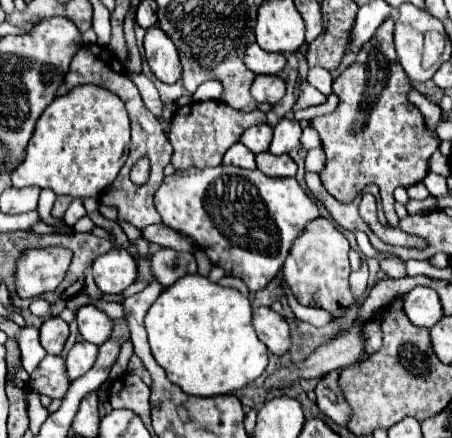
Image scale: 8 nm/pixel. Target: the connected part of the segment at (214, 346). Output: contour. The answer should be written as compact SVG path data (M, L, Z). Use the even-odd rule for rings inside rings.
M189 274L187 278L179 278L179 282L175 282L171 288L163 290L161 296L153 302L153 306L147 310L147 316L145 316L145 328L147 328L147 334L149 334L149 346L151 346L151 352L153 352L153 358L157 360L157 364L165 370L167 378L177 384L183 392L187 394L193 394L193 396L217 396L217 394L229 394L237 388L243 388L247 386L249 382L253 382L257 376L263 374L265 366L267 366L267 346L257 338L253 326L251 326L251 302L241 296L239 290L235 288L225 288L225 286L219 286L219 284L213 284L209 282L205 276L201 274Z

